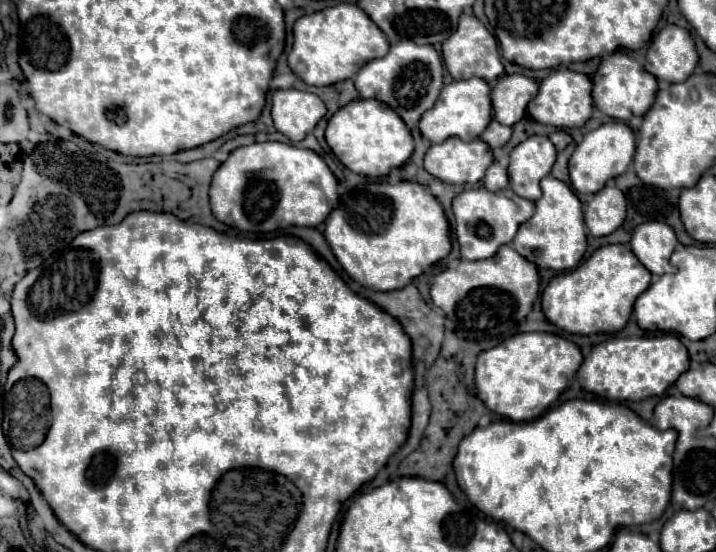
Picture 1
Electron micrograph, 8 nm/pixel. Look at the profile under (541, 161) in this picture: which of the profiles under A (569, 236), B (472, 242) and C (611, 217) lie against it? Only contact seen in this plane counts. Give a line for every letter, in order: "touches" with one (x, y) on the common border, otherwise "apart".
A: touches (540, 187)
B: touches (520, 195)
C: apart

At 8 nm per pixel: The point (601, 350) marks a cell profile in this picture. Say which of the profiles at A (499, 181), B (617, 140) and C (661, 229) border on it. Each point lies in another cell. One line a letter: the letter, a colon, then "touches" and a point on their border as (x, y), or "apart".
A: apart
B: apart
C: apart

